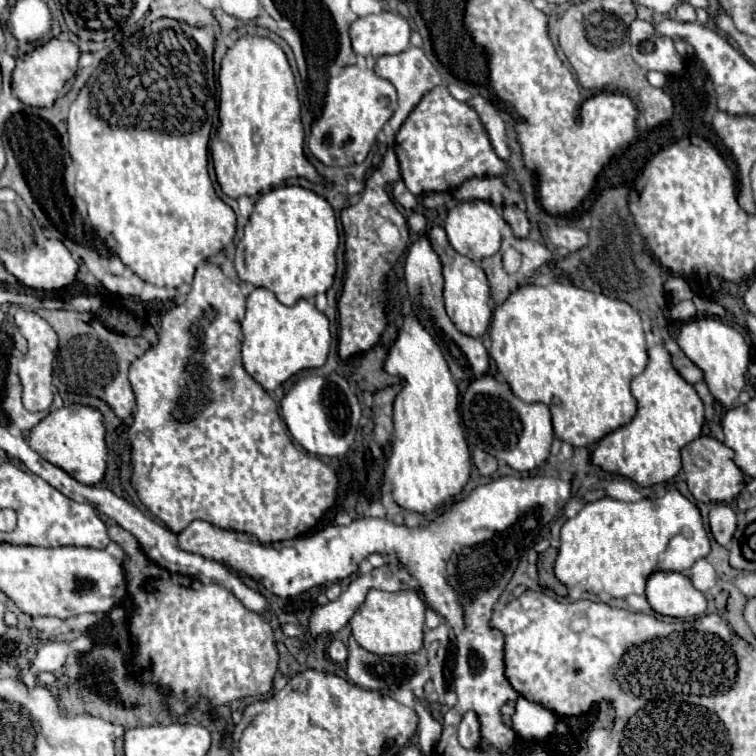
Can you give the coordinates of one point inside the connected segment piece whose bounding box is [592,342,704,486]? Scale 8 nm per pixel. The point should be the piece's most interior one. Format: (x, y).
(670, 414)

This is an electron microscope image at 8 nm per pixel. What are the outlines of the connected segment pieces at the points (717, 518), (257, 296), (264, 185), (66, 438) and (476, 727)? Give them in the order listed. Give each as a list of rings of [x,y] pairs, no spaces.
[[[714,504],[710,508],[710,532],[718,544],[728,546],[736,530],[736,512],[726,504]]]
[[[254,288],[254,292],[248,296],[246,318],[242,320],[242,336],[244,336],[244,340],[242,340],[244,368],[268,392],[276,390],[282,382],[286,382],[292,374],[296,374],[300,370],[324,366],[332,340],[330,330],[328,330],[328,318],[320,310],[316,310],[316,306],[312,302],[300,300],[294,306],[284,306],[266,288]]]
[[[246,34],[234,42],[232,48],[224,54],[220,62],[220,106],[218,106],[218,128],[210,144],[210,154],[216,170],[218,184],[222,192],[230,198],[250,196],[258,198],[270,188],[278,186],[286,178],[308,178],[312,182],[322,182],[316,168],[304,156],[304,130],[300,122],[300,102],[294,84],[292,68],[286,60],[282,48],[270,38],[262,38],[256,34]]]
[[[72,404],[52,410],[30,430],[30,446],[46,458],[50,464],[62,468],[82,484],[98,484],[106,470],[106,442],[104,442],[104,418],[102,412],[84,404]]]
[[[466,712],[462,716],[462,722],[458,726],[458,742],[464,748],[478,748],[482,744],[482,734],[480,734],[480,722],[476,712]]]

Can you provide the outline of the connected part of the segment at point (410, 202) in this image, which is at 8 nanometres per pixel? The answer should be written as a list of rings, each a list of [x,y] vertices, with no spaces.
[[[398,180],[396,184],[394,184],[394,190],[392,190],[392,196],[394,196],[394,200],[400,204],[400,206],[404,206],[406,210],[414,210],[416,208],[416,198],[406,190],[406,186],[404,186],[404,182],[402,180]]]

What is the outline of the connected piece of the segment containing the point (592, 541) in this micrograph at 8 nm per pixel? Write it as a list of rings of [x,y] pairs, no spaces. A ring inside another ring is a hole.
[[[668,490],[660,498],[642,498],[638,502],[620,502],[604,496],[600,500],[586,502],[574,518],[564,522],[560,530],[560,552],[554,564],[554,572],[556,578],[568,588],[574,588],[576,584],[584,582],[588,592],[606,592],[612,598],[626,598],[630,594],[642,596],[650,574],[660,570],[684,572],[696,560],[706,558],[708,554],[710,540],[704,530],[702,514],[696,508],[696,504],[684,498],[678,490]]]

